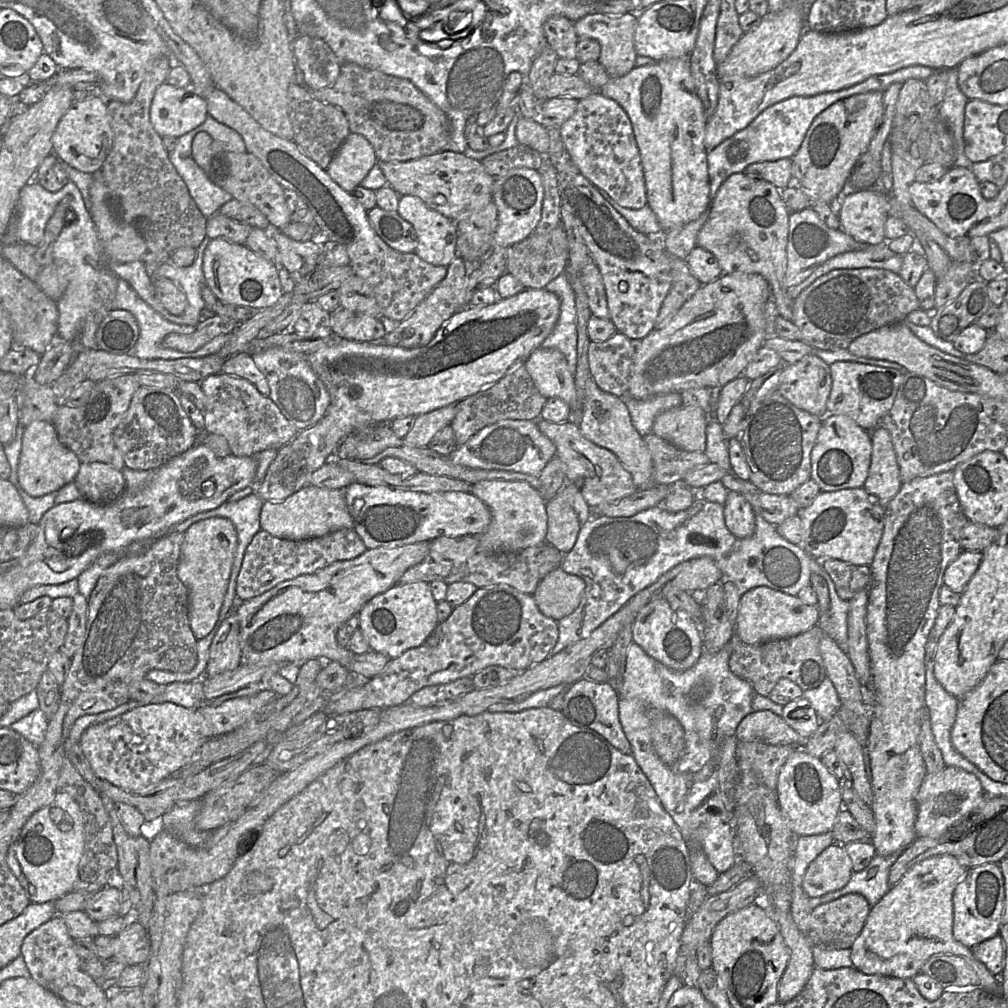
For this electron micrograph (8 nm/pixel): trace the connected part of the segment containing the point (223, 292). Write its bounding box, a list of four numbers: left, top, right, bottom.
[203,238,284,310]

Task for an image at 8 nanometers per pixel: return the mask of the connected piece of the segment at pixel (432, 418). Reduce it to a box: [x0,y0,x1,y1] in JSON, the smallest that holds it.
[403,404,456,447]

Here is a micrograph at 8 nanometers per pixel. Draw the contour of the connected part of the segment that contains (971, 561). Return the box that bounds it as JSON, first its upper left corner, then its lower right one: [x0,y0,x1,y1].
[944,550,983,594]

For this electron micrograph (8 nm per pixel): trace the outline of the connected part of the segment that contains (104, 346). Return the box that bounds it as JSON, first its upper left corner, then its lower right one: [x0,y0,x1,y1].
[96,308,138,353]

